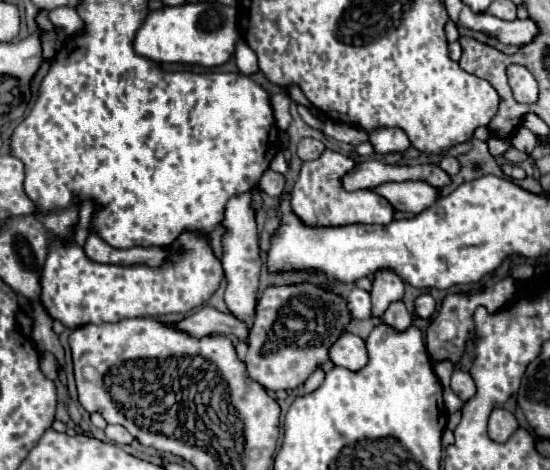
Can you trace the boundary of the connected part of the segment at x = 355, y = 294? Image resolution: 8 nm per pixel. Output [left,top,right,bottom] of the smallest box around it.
[346,287,370,319]

